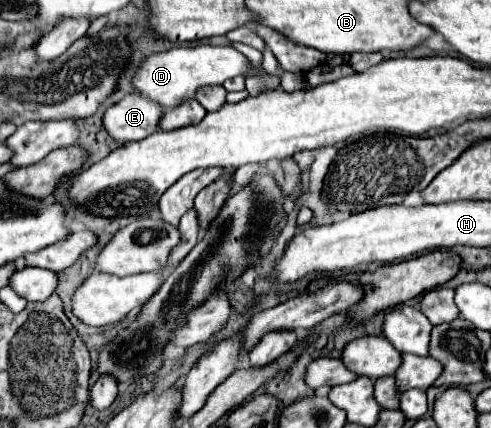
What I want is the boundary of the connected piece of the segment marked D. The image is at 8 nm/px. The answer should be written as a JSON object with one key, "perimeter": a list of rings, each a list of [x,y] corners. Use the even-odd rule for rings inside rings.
{"perimeter":[[[173,47],[163,53],[149,55],[141,61],[139,69],[135,71],[131,85],[135,93],[149,97],[157,105],[161,105],[165,111],[171,107],[181,105],[183,101],[195,97],[195,91],[205,85],[223,85],[223,81],[233,79],[237,75],[245,75],[249,67],[249,61],[245,55],[241,55],[235,47]]]}

